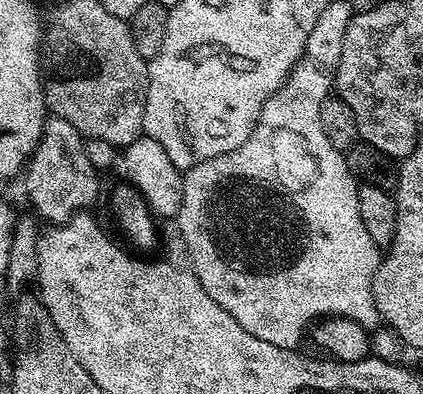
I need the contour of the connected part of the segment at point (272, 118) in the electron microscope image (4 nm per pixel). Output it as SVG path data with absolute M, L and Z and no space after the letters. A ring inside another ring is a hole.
M311 61L297 63L295 69L288 74L288 80L268 98L250 137L246 137L246 141L242 145L238 145L238 149L189 167L182 175L184 192L178 224L180 223L180 239L184 242L185 249L188 250L187 258L190 260L192 270L196 272L202 289L206 289L206 293L210 297L214 297L214 301L218 301L218 305L222 305L222 309L226 309L226 313L230 313L230 317L234 317L234 321L238 321L238 325L242 325L242 329L246 329L246 333L254 333L254 337L258 337L258 341L270 341L270 345L280 343L280 291L284 287L304 287L306 283L334 283L338 287L350 287L350 291L372 291L374 273L382 258L382 249L376 244L374 237L370 237L370 233L352 231L352 227L356 227L356 209L358 207L358 199L352 199L352 185L356 179L348 169L345 152L330 145L330 137L326 137L320 124L320 110L329 95L329 72ZM300 191L304 191L304 195L308 195L308 199L312 199L312 203L316 203L316 207L324 207L324 215L328 215L328 219L316 219L316 223L332 223L332 227L324 227L324 231L300 231Z

